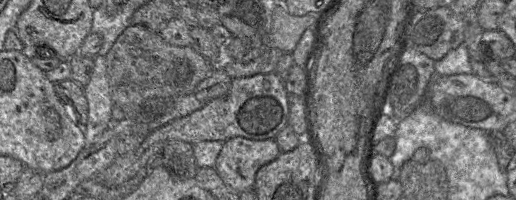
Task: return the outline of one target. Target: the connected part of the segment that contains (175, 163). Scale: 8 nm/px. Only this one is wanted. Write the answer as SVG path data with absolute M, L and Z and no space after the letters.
M173 141L159 150L146 166L146 175L157 167L166 168L174 179L195 178L198 167L195 162L192 144Z

